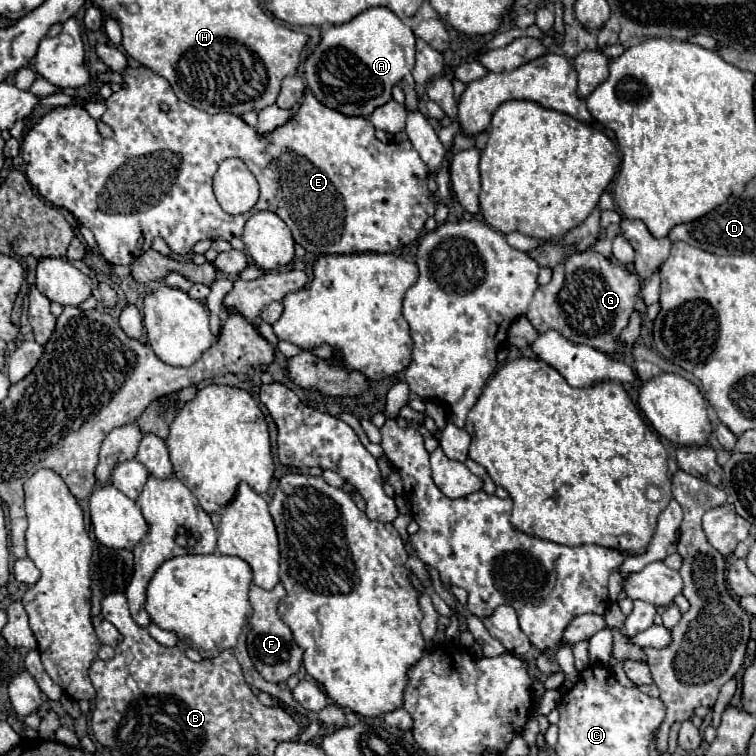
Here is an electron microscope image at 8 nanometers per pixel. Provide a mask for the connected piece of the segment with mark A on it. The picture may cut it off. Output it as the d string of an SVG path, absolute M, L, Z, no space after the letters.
M370 7L352 21L344 25L332 25L322 33L322 39L312 55L308 55L304 63L304 75L308 89L314 93L314 97L348 117L364 117L368 119L374 109L386 105L392 99L392 87L414 69L414 33L412 29L398 19L396 13L392 13L388 7Z

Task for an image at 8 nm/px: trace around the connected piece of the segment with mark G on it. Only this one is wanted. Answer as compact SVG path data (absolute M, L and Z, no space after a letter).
M584 251L560 263L550 283L536 289L526 317L538 333L554 329L572 343L590 345L604 353L618 353L622 345L616 343L616 337L628 325L638 291L640 281L636 275L624 271L596 251Z

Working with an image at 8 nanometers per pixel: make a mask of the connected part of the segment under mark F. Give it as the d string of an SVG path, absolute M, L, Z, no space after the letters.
M278 583L274 589L266 591L258 585L250 587L250 603L252 603L252 617L250 617L250 629L248 629L248 653L258 669L258 673L272 683L282 683L290 675L298 673L302 665L302 649L296 645L290 627L278 617L278 603L284 599L286 591L282 583Z

